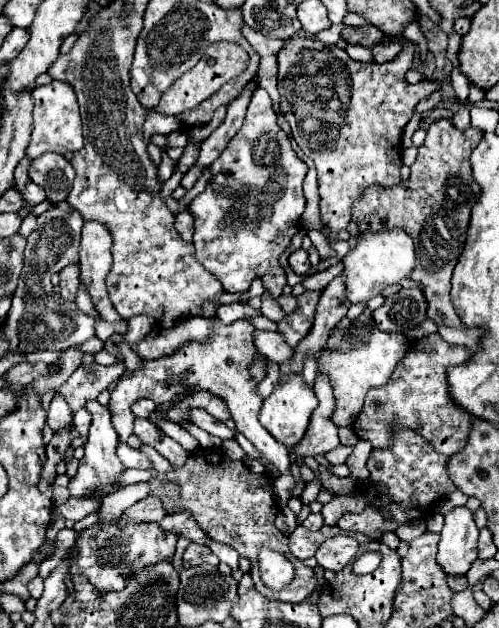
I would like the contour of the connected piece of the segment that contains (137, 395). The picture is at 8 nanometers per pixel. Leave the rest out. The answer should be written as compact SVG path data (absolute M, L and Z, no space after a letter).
M217 317L213 319L213 333L207 339L207 343L183 343L175 355L167 355L163 359L151 359L143 361L139 369L133 369L129 375L123 375L111 393L109 409L113 411L113 425L119 433L119 441L125 443L127 437L133 433L133 415L131 415L131 403L137 399L151 399L157 405L177 401L181 395L191 395L195 391L209 391L217 397L223 397L231 419L235 421L235 429L243 433L257 451L263 453L265 459L269 459L281 473L289 469L289 449L281 445L277 439L271 437L271 433L259 423L259 409L261 409L261 395L257 393L257 383L251 379L251 363L255 359L255 345L253 345L253 325L247 319L233 321L229 325L221 323Z

